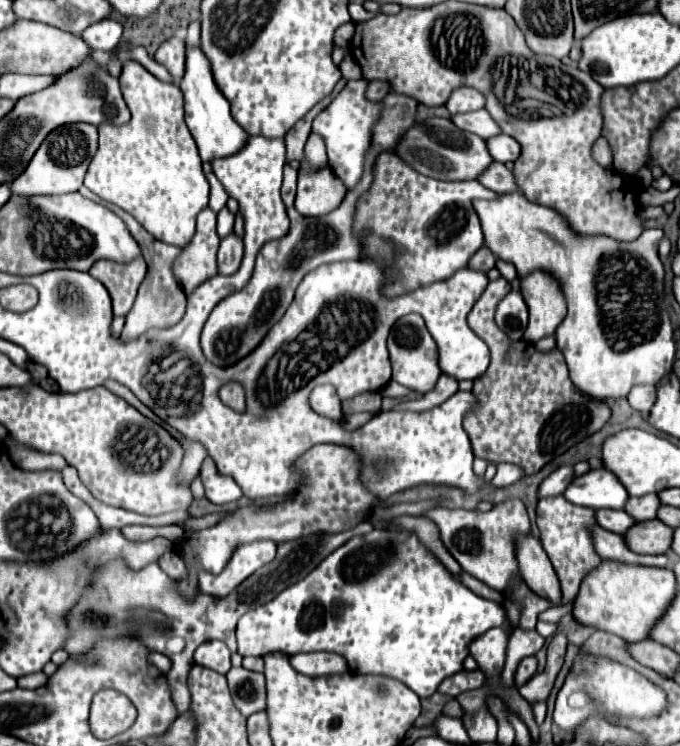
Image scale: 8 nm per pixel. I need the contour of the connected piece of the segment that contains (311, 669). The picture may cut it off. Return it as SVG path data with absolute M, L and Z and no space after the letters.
M312 652L290 656L290 664L306 676L332 676L348 672L348 664L342 656L332 652Z

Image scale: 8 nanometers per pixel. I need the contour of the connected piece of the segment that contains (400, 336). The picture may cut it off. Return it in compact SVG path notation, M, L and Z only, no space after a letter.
M408 314L396 320L388 336L388 350L390 350L390 360L392 360L392 380L394 382L414 392L420 392L420 394L434 390L436 380L442 374L438 366L438 350L420 314Z

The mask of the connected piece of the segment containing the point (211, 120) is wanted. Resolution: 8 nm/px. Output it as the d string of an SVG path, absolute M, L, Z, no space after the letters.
M200 48L186 50L186 74L180 82L180 90L184 92L186 126L190 128L192 138L196 140L200 158L204 162L212 162L214 158L228 158L230 154L236 154L238 150L242 150L242 146L248 140L248 134L230 116L230 104L214 84L210 62L206 60Z

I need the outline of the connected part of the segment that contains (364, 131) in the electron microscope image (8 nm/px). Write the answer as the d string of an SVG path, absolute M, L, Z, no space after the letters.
M350 80L344 90L332 100L328 108L324 108L312 122L312 130L320 134L328 148L328 164L334 170L334 174L344 180L348 188L358 184L362 176L362 164L364 164L364 152L370 142L370 128L378 120L380 114L380 102L368 102L364 98L366 82L364 80Z

